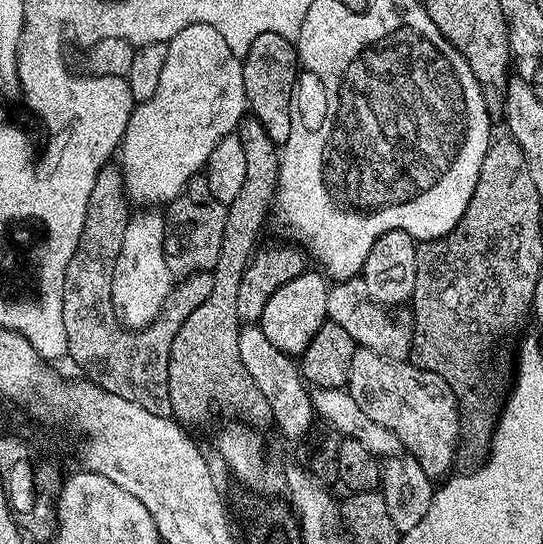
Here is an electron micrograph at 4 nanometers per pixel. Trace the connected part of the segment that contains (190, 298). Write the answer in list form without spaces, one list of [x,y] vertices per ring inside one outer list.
[[[210,271],[192,273],[177,282],[163,304],[163,311],[144,329],[130,330],[118,324],[116,312],[100,313],[100,325],[94,329],[94,375],[86,375],[96,386],[136,403],[146,411],[169,416],[172,412],[169,393],[170,348],[182,323],[202,305],[213,287]]]

